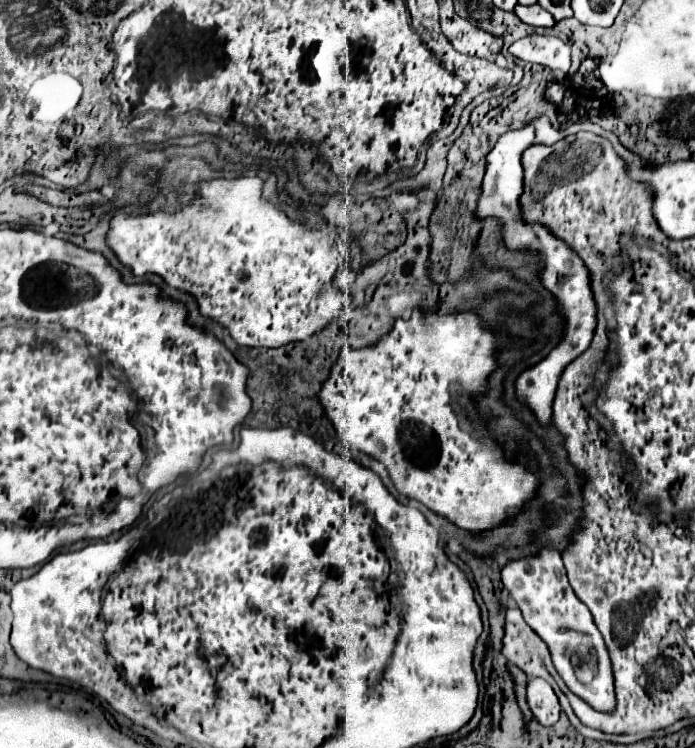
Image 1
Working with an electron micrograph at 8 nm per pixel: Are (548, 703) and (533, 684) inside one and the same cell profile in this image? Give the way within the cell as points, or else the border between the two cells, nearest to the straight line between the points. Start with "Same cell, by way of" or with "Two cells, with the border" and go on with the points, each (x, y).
Same cell, by way of (547, 700)

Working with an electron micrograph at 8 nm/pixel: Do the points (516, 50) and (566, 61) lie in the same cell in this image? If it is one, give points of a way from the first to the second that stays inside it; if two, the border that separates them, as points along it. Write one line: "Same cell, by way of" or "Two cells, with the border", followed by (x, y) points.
Same cell, by way of (557, 62)

